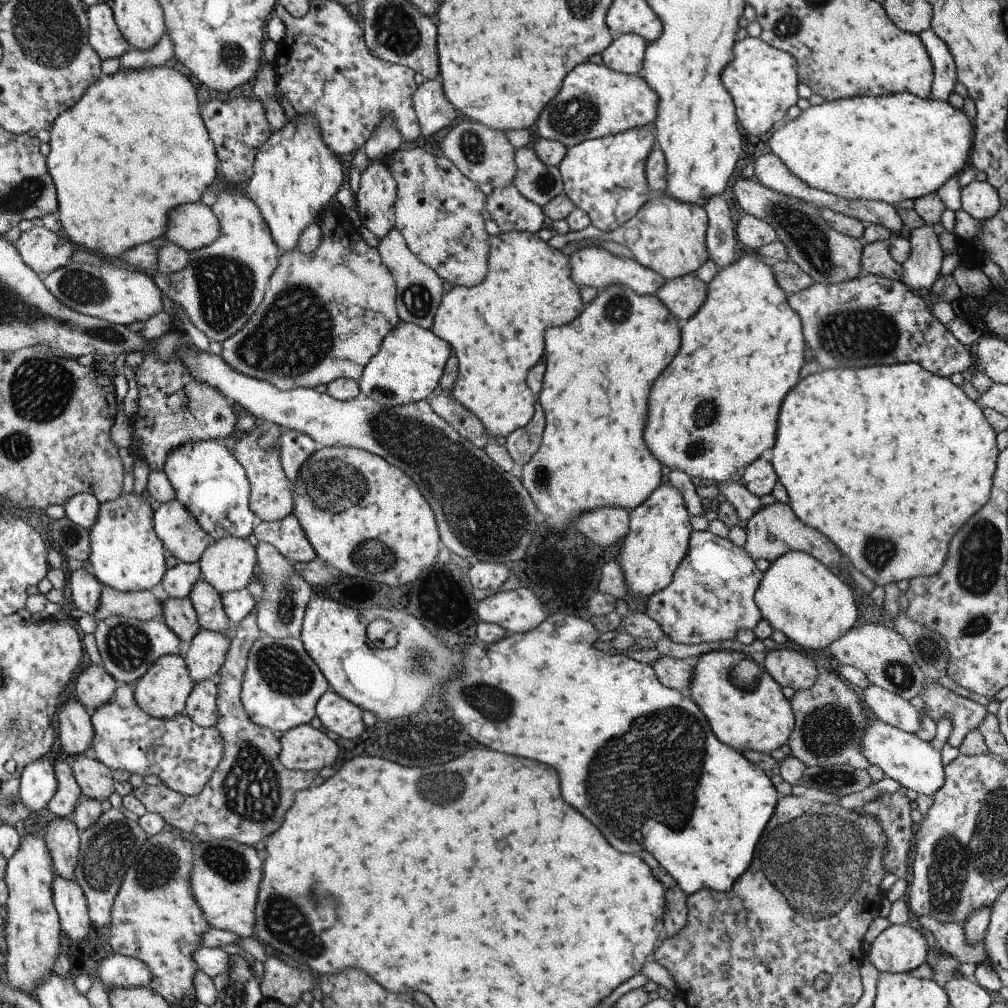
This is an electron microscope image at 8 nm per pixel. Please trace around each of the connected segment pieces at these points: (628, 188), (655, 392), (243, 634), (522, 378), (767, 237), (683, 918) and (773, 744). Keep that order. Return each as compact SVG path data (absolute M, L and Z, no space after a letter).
M654 124L605 137L588 139L567 149L558 168L563 180L563 193L588 214L592 226L602 232L616 230L629 221L648 200L646 161L656 145Z
M745 255L733 265L718 270L718 274L707 285L707 297L701 309L690 317L687 321L681 323L681 342L678 356L670 362L670 366L658 376L654 382L654 388L650 390L648 398L648 420L644 428L644 440L646 440L647 449L656 457L656 460L664 466L668 466L671 471L679 470L686 473L691 478L702 478L702 480L716 480L716 482L728 481L730 476L740 468L748 466L754 462L764 450L772 448L776 442L778 415L780 414L780 404L788 390L792 390L798 384L798 374L802 370L804 352L806 352L806 341L803 337L801 320L798 314L792 310L788 304L787 295L776 282L771 261L763 260L757 256Z
M254 607L244 621L239 622L225 664L221 666L217 686L217 710L220 720L216 726L224 739L224 756L204 790L197 795L183 795L164 784L143 784L132 794L146 807L148 813L158 813L169 828L194 836L198 841L230 839L248 846L262 842L276 833L284 816L296 800L296 794L308 789L315 772L290 770L280 759L281 741L270 729L258 726L241 703L244 674L253 644L262 635Z
M513 230L511 232L501 231L497 236L489 235L487 262L487 273L482 282L471 287L462 285L453 286L452 290L446 291L442 295L441 303L434 315L434 324L431 329L434 331L434 334L439 336L443 341L450 342L452 350L454 350L456 356L458 356L460 376L453 386L451 396L482 421L490 438L496 438L496 436L507 437L517 428L526 426L532 417L540 417L540 412L534 410L534 404L536 404L536 402L534 402L534 394L532 394L530 388L526 386L526 376L528 376L530 368L532 368L534 364L538 364L540 358L544 356L544 332L546 332L550 326L562 326L562 324L574 320L574 318L584 310L585 304L581 299L579 286L573 281L570 257L562 253L560 249L549 246L545 239L540 239L535 233Z
M748 214L738 222L736 238L754 251L779 239L776 229L768 221Z
M678 886L665 889L663 936L673 937L687 923L687 894Z
M719 650L705 652L693 663L693 675L687 694L704 713L720 742L740 752L754 749L756 752L770 753L787 744L795 725L790 701L784 697L781 689L770 673L751 656L738 651Z

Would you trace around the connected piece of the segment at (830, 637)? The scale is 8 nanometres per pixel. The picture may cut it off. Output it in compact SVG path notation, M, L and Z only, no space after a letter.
M786 551L770 563L754 593L754 600L762 619L768 620L772 630L780 630L788 640L806 650L824 650L858 620L858 608L849 586L822 562L802 551Z

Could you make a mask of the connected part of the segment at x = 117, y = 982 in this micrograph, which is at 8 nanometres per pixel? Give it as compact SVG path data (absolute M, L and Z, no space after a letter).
M114 953L100 963L97 973L106 992L112 987L151 987L151 968L140 959Z

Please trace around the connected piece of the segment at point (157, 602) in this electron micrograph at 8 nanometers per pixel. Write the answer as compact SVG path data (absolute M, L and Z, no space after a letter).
M160 585L155 590L127 593L103 586L99 605L95 610L95 619L101 621L110 615L122 615L142 621L154 618L162 620L161 602L166 598L168 598L168 594Z

